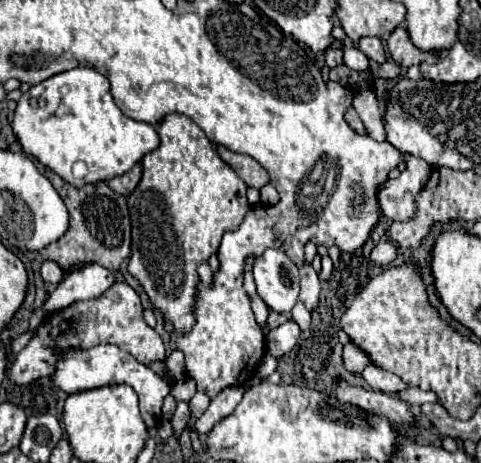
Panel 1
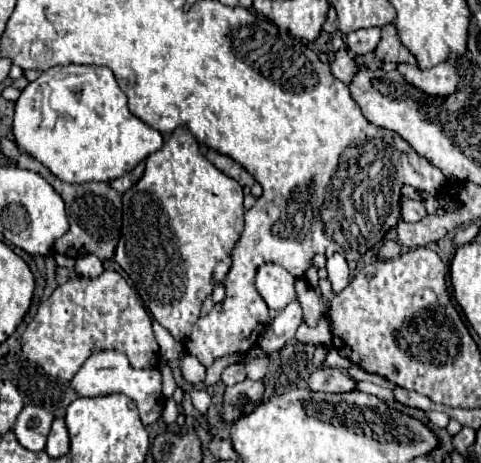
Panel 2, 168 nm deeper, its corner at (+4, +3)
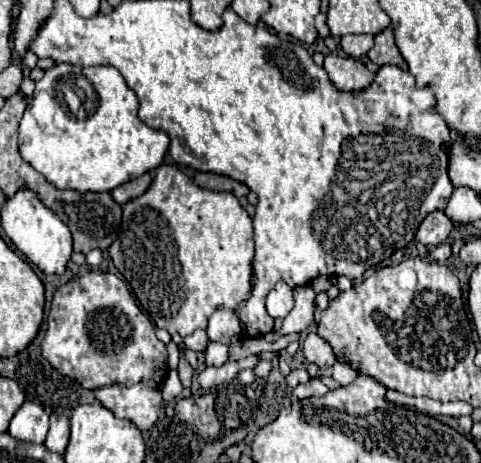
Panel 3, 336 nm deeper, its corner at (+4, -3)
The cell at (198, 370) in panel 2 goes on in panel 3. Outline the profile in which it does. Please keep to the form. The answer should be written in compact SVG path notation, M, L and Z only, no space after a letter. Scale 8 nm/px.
M208 343L206 347L206 365L224 365L230 353L230 345L224 343Z

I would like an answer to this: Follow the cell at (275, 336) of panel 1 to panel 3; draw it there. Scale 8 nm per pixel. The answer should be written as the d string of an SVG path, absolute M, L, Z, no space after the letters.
M302 285L294 289L294 309L284 317L282 327L278 331L280 337L290 333L302 333L314 323L314 289L310 285Z

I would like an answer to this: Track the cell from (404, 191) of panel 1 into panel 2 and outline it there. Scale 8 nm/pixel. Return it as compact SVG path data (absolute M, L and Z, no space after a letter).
M402 197L402 219L410 221L410 223L418 223L422 221L422 217L426 217L426 207L420 201L410 201L406 197Z

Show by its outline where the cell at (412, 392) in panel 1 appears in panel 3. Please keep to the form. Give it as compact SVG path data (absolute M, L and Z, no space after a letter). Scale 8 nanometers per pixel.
M334 363L334 367L332 367L334 371L332 371L332 377L340 383L340 385L348 385L348 383L352 383L354 379L356 379L356 371L348 365L348 363Z

